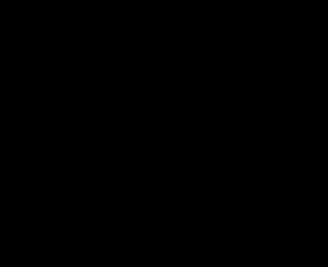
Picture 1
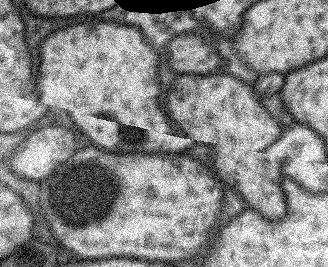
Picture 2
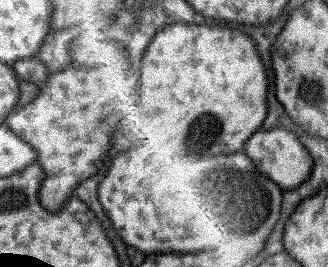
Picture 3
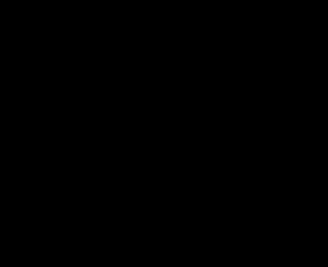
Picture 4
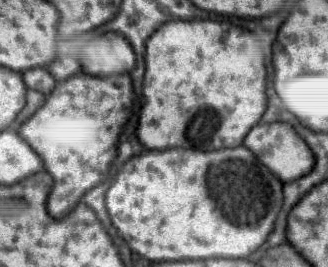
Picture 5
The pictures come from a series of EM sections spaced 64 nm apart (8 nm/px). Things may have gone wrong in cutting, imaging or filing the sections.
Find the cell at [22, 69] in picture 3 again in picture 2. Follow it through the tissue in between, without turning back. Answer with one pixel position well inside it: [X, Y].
[268, 85]

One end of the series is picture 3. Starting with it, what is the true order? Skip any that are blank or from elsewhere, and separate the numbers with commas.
3, 5, 2

